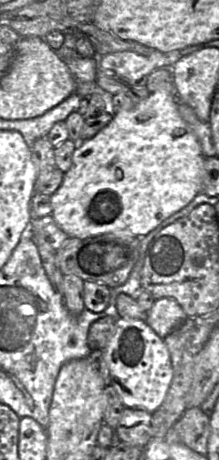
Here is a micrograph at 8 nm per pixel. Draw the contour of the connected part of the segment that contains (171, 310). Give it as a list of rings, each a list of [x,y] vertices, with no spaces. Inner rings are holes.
[[[173,298],[156,299],[148,311],[147,324],[161,337],[165,338],[188,317]]]

